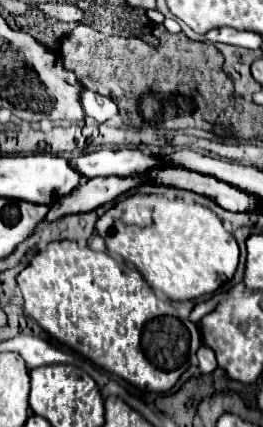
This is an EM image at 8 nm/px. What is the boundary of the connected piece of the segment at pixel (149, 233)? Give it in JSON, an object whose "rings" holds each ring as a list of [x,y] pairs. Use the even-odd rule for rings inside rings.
{"rings":[[[131,195],[127,199],[117,201],[105,215],[99,217],[95,225],[97,233],[105,239],[107,249],[111,253],[121,255],[131,261],[141,275],[151,283],[153,289],[163,291],[167,297],[175,301],[197,299],[201,295],[209,295],[217,291],[223,283],[227,283],[239,263],[239,247],[231,233],[223,227],[221,219],[207,207],[197,203],[186,203],[182,199],[169,201],[167,197],[153,195]]]}

